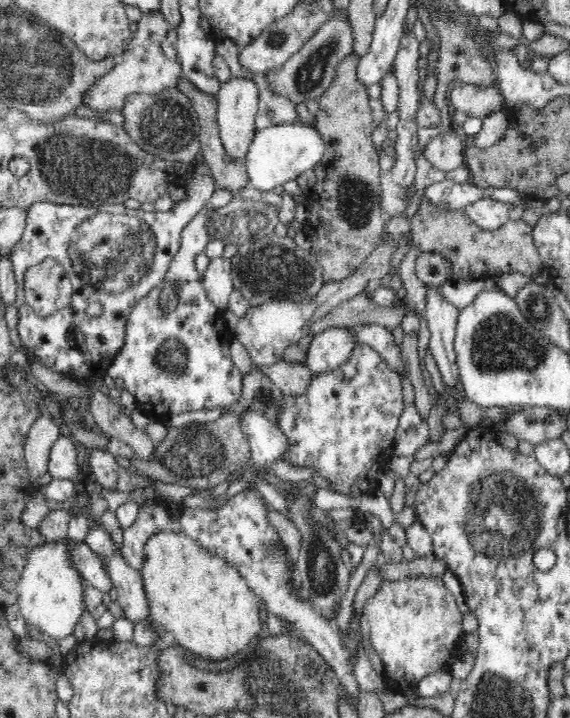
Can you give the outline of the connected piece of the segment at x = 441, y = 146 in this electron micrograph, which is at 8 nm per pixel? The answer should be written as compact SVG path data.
M443 132L426 144L424 157L434 168L446 173L465 164L464 147L455 132Z

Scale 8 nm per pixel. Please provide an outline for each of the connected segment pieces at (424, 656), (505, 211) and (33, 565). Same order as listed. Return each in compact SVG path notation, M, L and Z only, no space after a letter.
M409 576L406 580L379 582L378 592L371 597L363 608L363 614L370 624L370 646L378 654L384 666L384 678L388 682L403 684L388 686L402 692L416 686L424 676L442 671L442 666L450 666L459 660L460 644L464 638L462 613L456 606L456 599L450 593L440 576Z
M484 197L465 207L465 216L482 230L491 231L509 220L511 208L508 203Z
M68 539L64 542L46 542L44 546L30 552L15 588L17 605L24 620L56 640L63 640L73 634L82 612L87 610L82 589L86 582L83 582L82 577L67 562L65 550L70 543L72 542Z

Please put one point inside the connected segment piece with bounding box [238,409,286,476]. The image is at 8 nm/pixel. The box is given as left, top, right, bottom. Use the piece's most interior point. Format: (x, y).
(266, 440)

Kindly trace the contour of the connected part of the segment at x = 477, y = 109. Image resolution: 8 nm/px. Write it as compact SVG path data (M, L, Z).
M454 83L448 91L450 102L455 109L463 111L468 117L482 119L500 112L505 107L504 95L499 87L484 87L470 83Z

